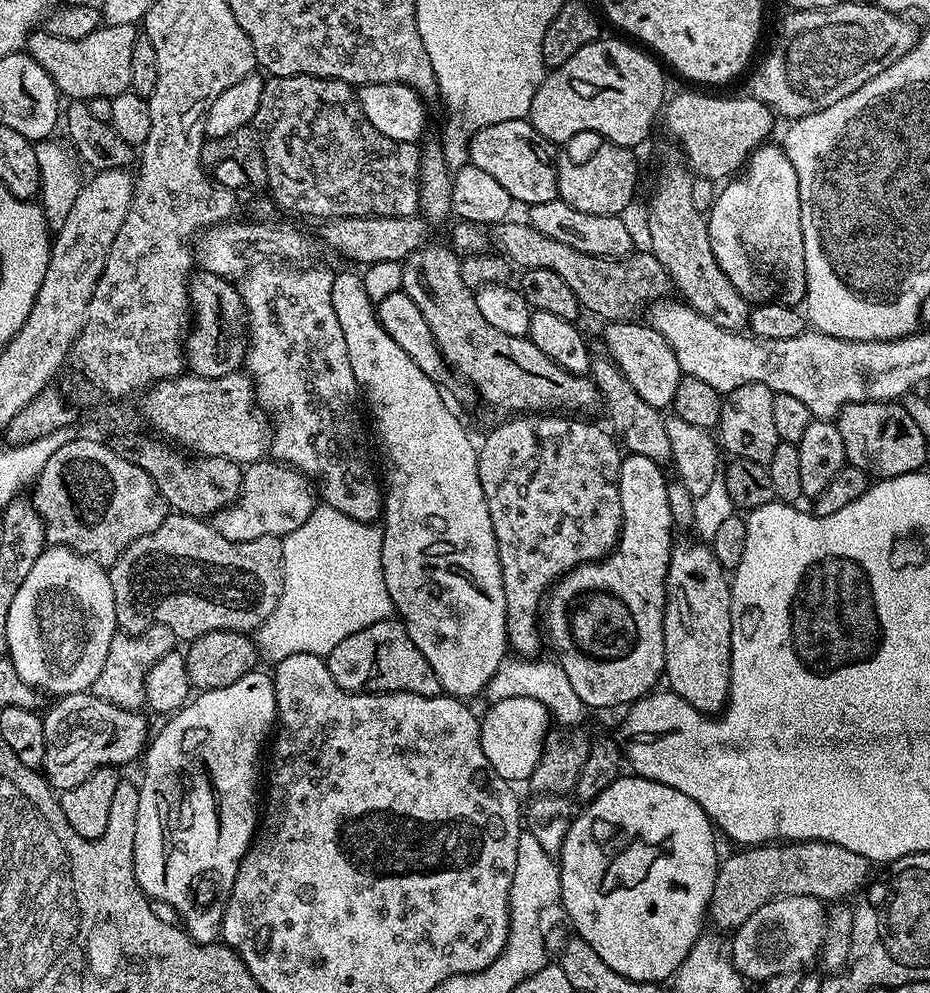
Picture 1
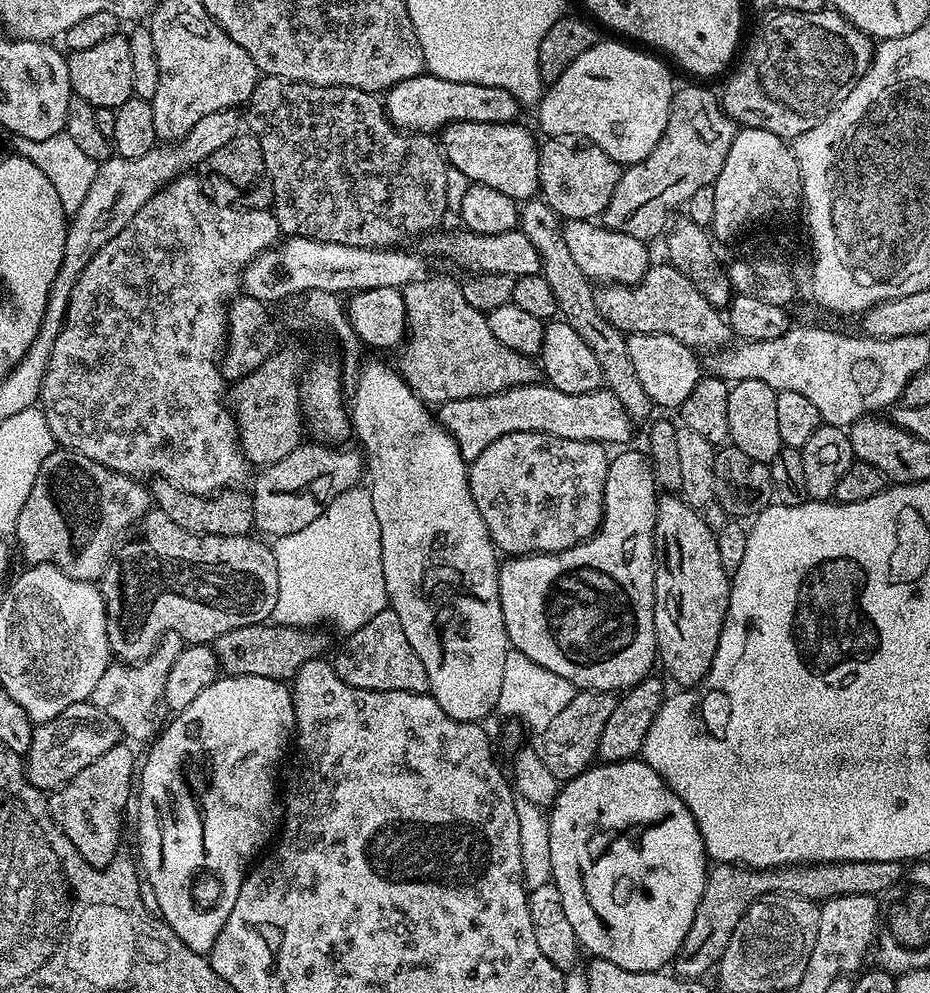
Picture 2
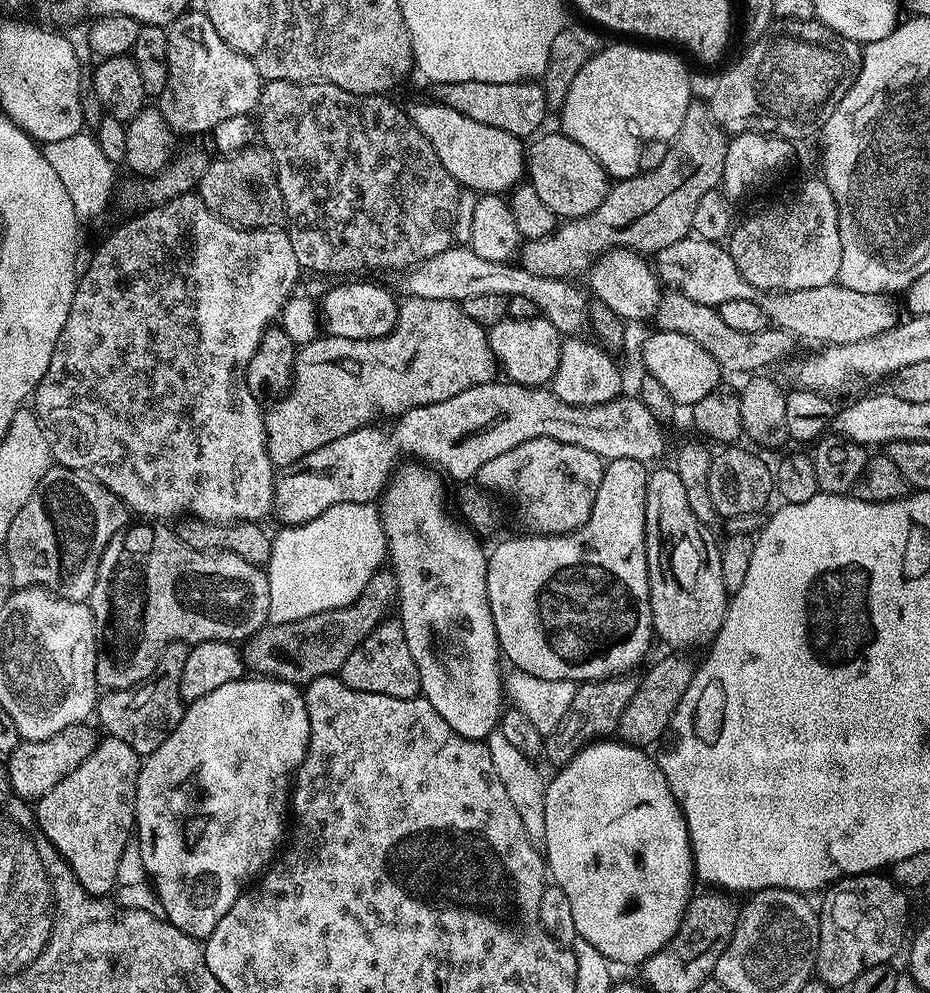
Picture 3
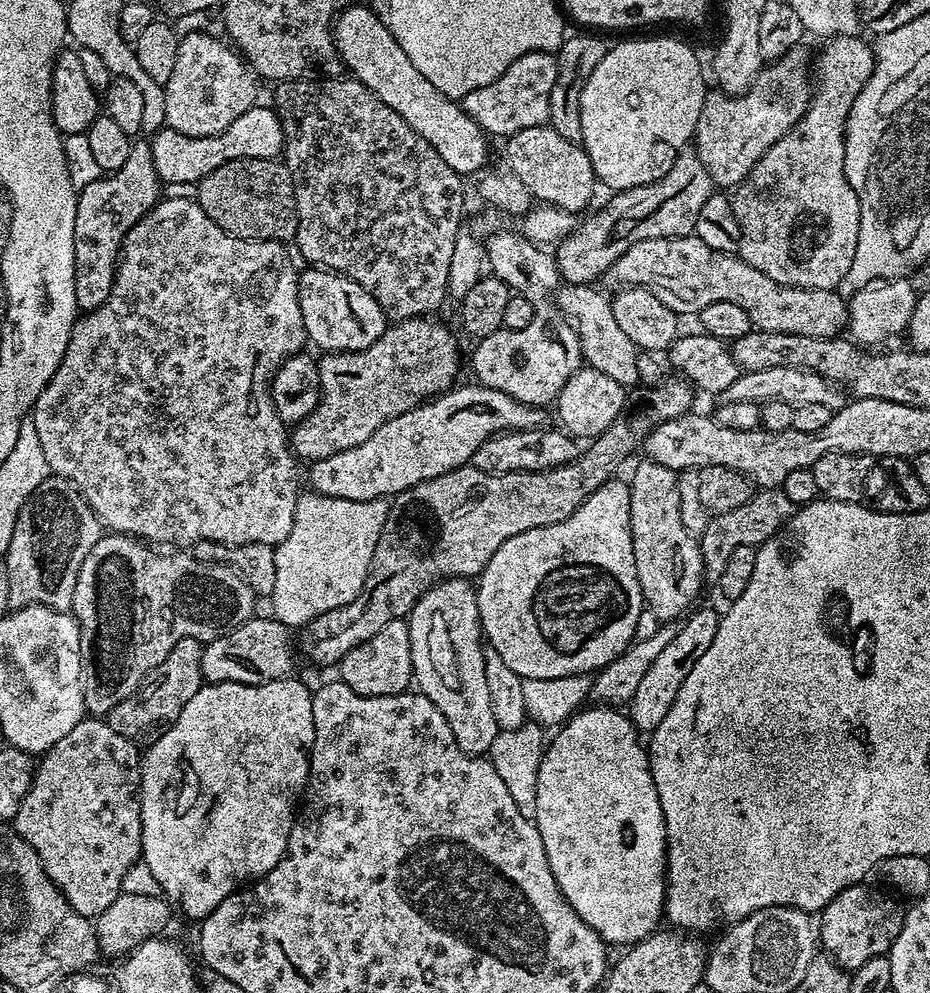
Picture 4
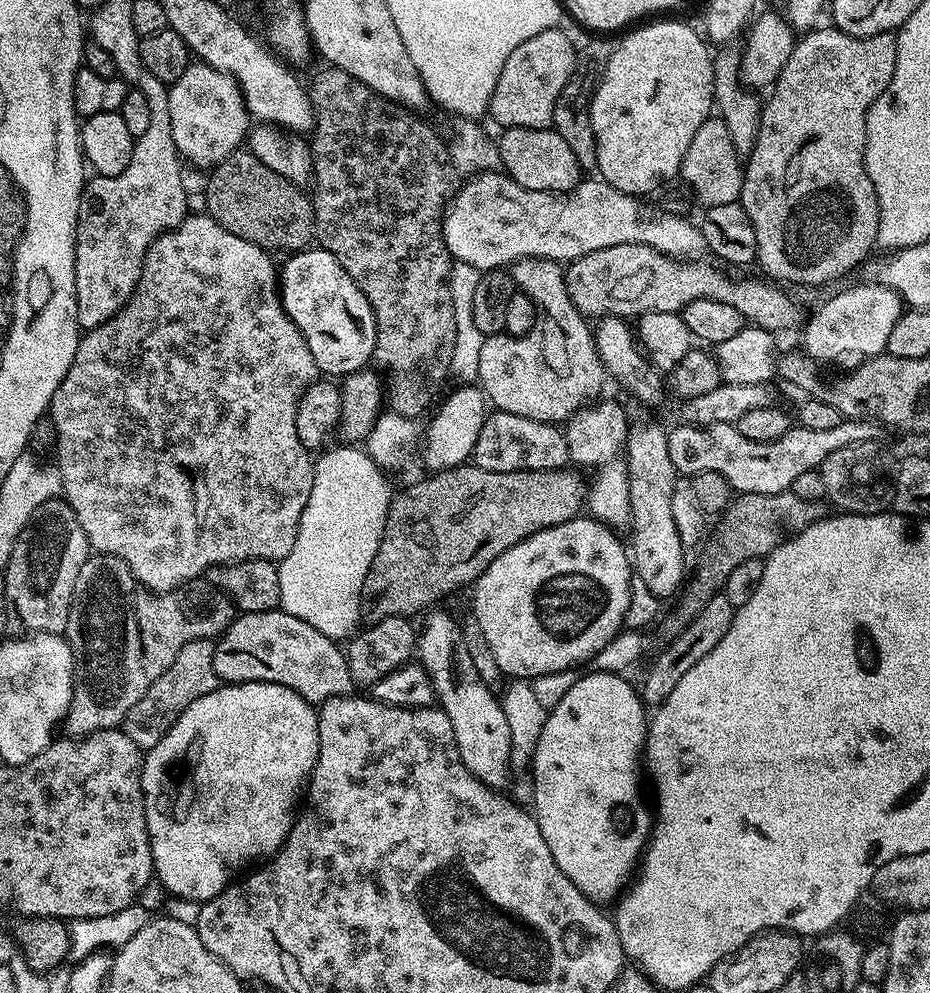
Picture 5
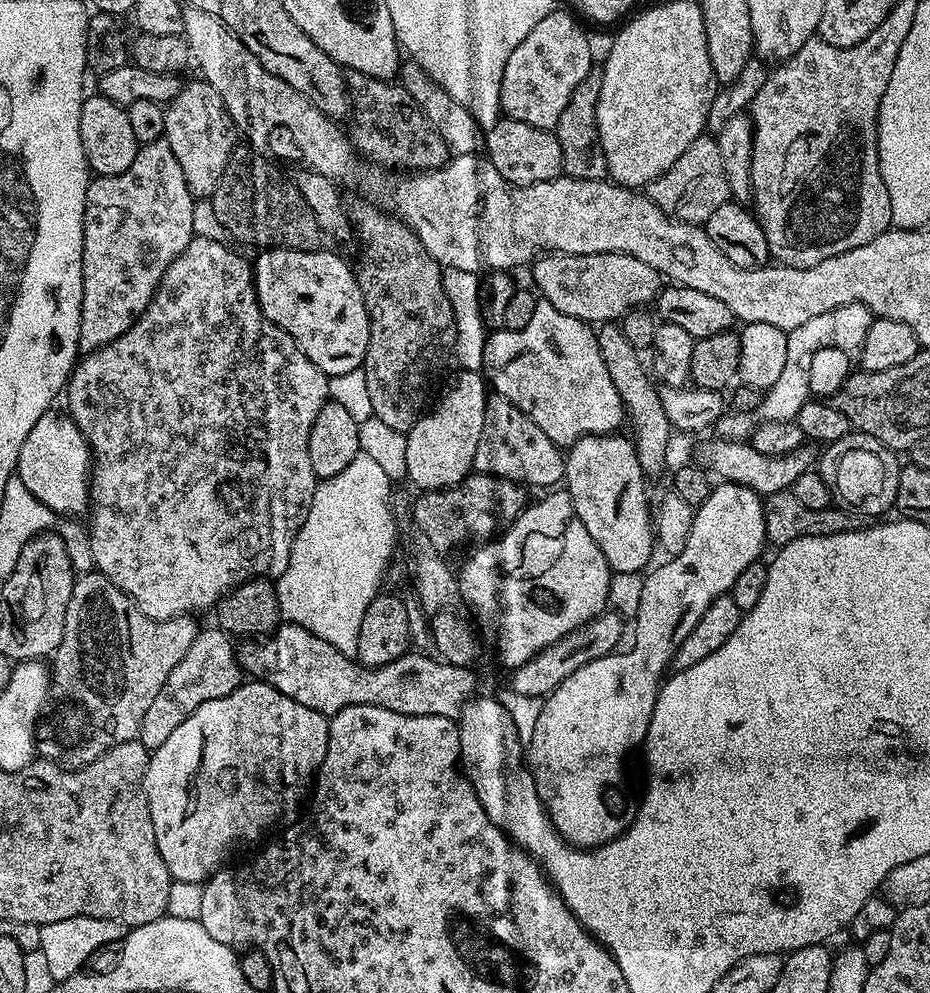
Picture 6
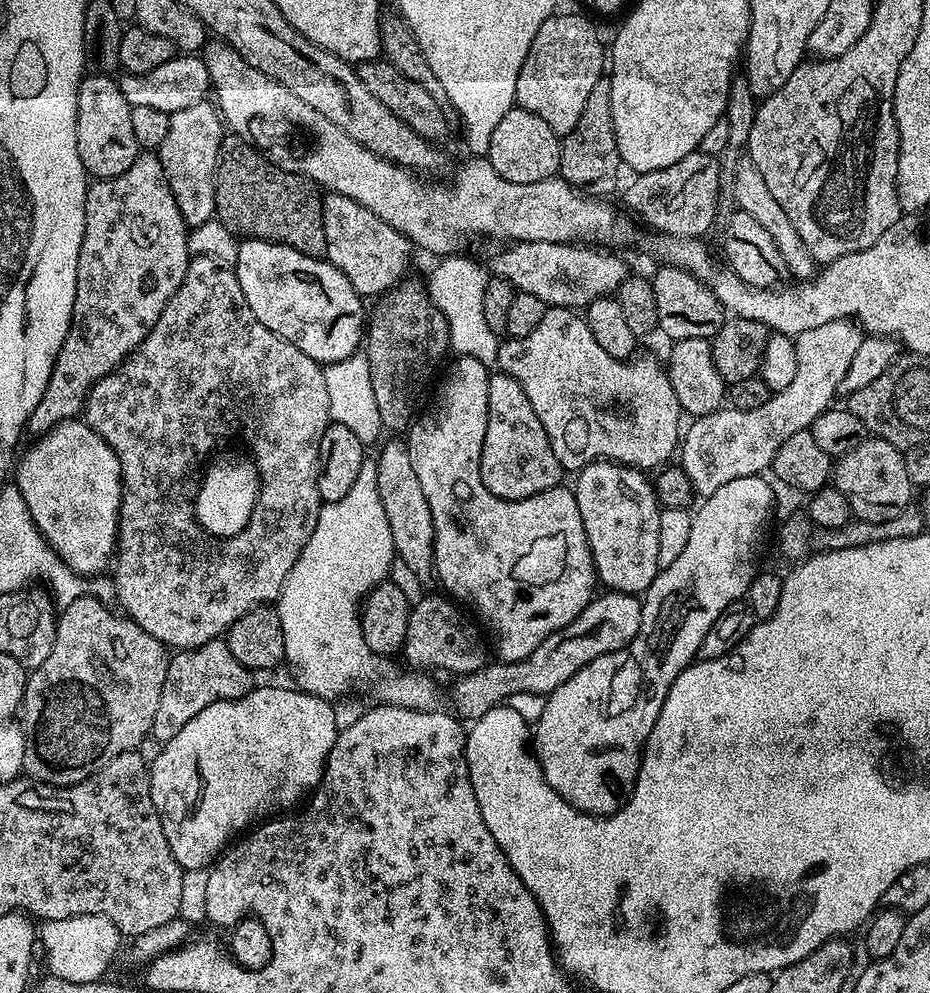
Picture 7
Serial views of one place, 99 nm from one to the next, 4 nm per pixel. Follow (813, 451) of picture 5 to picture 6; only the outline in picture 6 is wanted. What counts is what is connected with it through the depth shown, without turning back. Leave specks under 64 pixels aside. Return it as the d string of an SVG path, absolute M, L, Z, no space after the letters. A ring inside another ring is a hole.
M712 438L709 444L704 444L700 448L699 463L703 465L709 473L720 475L721 481L730 484L741 484L750 490L754 490L762 498L774 495L776 492L786 492L791 489L793 482L798 479L803 472L809 471L814 464L814 452L808 446L802 446L785 456L767 456L758 454L751 443L741 440L726 440L723 438Z

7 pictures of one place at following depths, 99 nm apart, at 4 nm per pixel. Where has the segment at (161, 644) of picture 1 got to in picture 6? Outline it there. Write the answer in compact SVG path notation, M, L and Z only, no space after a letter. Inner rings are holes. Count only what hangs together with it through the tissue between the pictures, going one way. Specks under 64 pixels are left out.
M211 626L201 627L196 633L194 642L190 642L190 650L182 654L182 662L170 670L170 678L162 682L162 690L154 697L154 703L140 723L139 741L142 747L155 750L202 706L202 702L214 702L214 698L226 698L235 688L242 683L242 669L236 658L233 637L229 636L223 628ZM241 676L241 677L240 677Z

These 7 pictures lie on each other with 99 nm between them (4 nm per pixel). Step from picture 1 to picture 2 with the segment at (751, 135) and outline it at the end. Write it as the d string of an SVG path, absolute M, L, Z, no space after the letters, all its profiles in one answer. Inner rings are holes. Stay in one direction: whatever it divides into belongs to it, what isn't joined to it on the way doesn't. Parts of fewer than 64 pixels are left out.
M688 84L685 88L677 87L672 94L672 105L666 122L666 130L662 138L658 138L658 146L650 150L650 154L642 162L629 164L618 178L618 186L614 186L614 194L610 194L610 202L602 214L604 227L630 234L630 238L638 238L652 242L655 236L663 237L666 229L673 223L676 211L687 205L690 194L716 183L722 170L722 162L726 162L726 154L730 154L730 146L738 131L735 120L724 112L723 103L708 88L699 88L696 84Z

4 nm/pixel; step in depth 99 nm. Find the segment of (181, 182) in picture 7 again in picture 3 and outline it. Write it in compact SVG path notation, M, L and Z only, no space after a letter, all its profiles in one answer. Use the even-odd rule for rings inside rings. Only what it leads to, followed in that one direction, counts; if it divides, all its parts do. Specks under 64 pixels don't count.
M203 11L183 12L166 31L168 85L158 98L158 107L173 132L207 133L226 122L226 118L255 113L260 103L262 81L258 70L254 70L254 62L226 46Z

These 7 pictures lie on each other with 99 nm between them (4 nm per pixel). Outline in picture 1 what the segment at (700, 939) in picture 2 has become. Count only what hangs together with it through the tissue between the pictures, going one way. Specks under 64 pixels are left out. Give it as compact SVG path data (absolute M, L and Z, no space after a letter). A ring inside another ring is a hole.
M797 840L795 842L769 842L761 844L759 846L744 846L733 856L728 856L719 861L716 877L714 878L714 894L710 898L708 903L708 916L720 928L729 928L729 930L735 930L742 926L742 922L746 922L746 918L750 918L750 914L754 914L754 910L758 910L762 906L766 906L772 900L777 900L783 896L813 896L815 900L821 902L844 902L849 898L847 896L855 897L857 893L861 891L869 883L870 875L868 876L868 868L870 868L870 862L866 858L862 858L862 854L854 854L854 850L846 850L846 846L838 846L837 844L831 844L830 842L822 842L821 840Z

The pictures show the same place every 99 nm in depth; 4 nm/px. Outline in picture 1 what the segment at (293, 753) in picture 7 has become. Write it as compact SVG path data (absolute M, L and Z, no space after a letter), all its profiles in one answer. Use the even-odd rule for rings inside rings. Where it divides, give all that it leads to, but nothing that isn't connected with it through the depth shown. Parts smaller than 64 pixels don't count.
M253 670L247 672L238 682L230 682L230 686L215 688L209 692L201 691L197 698L189 699L188 703L171 717L172 720L160 733L151 737L146 751L142 756L142 765L144 764L144 781L139 781L140 801L138 802L138 826L134 834L134 874L136 881L145 896L155 898L155 896L188 896L192 892L192 887L197 884L200 889L196 892L196 928L204 932L207 928L219 929L224 922L224 906L230 898L234 878L238 874L238 866L246 854L246 850L251 846L252 841L258 831L258 804L256 808L256 783L261 783L262 772L256 767L260 764L260 751L264 748L264 739L273 731L277 723L276 718L276 691L272 685L272 676L269 673Z

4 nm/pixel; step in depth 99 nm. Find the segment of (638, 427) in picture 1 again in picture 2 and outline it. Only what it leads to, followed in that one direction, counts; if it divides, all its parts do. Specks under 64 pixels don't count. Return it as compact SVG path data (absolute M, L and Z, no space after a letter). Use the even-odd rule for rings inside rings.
M542 198L523 201L518 208L518 228L530 238L534 250L538 250L542 274L554 290L554 298L558 305L559 315L567 324L574 326L578 338L594 350L594 358L598 358L598 366L604 375L603 387L614 393L622 402L626 414L633 422L647 421L654 411L652 400L646 394L642 382L638 378L638 370L634 370L634 362L630 362L630 350L625 333L620 332L602 314L596 305L596 294L587 276L578 270L578 262L574 262L574 254L570 254L570 246L566 246L561 217Z

